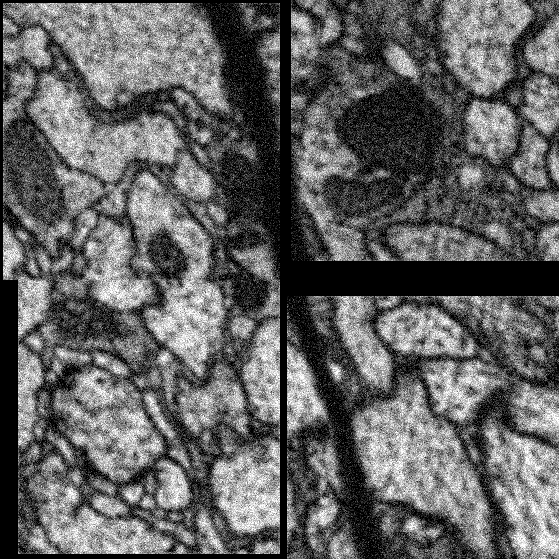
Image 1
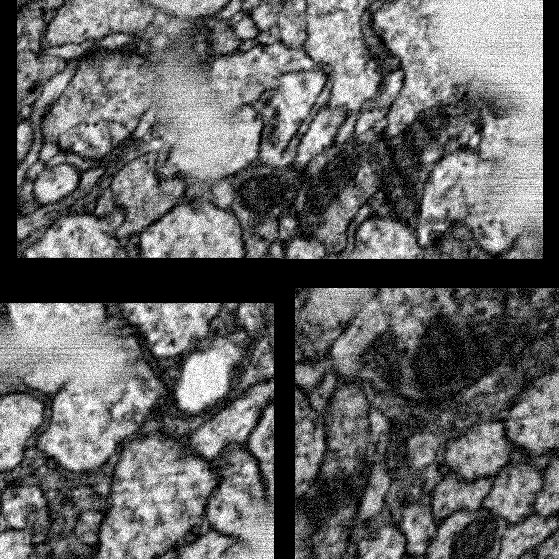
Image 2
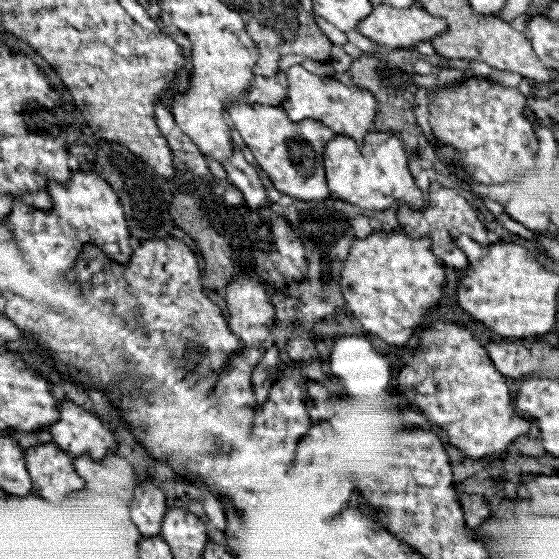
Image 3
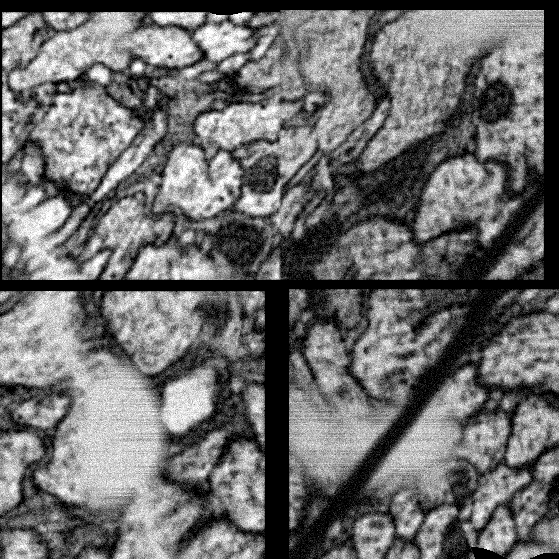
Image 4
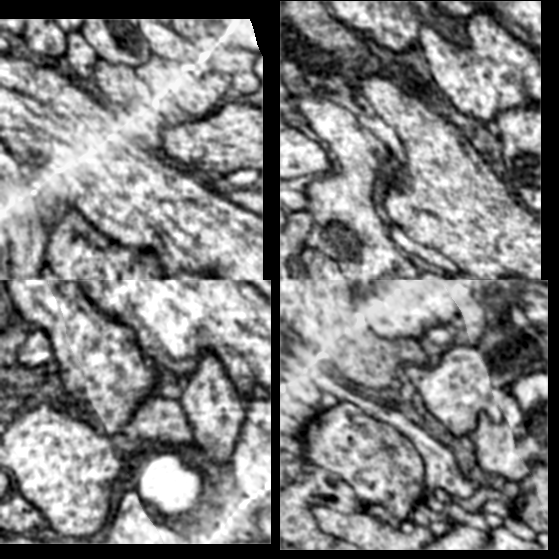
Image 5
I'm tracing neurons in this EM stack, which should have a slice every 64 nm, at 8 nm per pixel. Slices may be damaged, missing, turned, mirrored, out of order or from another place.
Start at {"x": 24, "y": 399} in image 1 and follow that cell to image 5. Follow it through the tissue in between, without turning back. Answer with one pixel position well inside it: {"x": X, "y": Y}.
{"x": 381, "y": 541}

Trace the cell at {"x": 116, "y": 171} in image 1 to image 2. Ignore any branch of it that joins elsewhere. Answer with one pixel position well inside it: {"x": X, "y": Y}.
{"x": 335, "y": 37}

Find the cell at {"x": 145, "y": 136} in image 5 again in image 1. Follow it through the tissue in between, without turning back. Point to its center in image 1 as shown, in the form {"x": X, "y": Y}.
{"x": 492, "y": 132}

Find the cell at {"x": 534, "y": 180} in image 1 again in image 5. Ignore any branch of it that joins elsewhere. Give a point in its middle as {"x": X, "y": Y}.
{"x": 117, "y": 83}

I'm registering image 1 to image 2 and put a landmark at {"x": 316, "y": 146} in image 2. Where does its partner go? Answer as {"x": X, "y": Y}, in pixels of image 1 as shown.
{"x": 212, "y": 205}

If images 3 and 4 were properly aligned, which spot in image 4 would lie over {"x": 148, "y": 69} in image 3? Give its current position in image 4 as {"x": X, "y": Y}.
{"x": 404, "y": 54}

